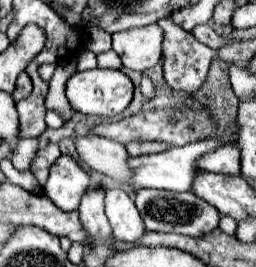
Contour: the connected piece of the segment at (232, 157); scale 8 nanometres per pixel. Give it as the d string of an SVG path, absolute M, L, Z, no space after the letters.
M232 140L230 144L204 156L200 160L200 168L214 172L214 174L224 174L224 176L240 176L240 146L238 146L238 142Z

